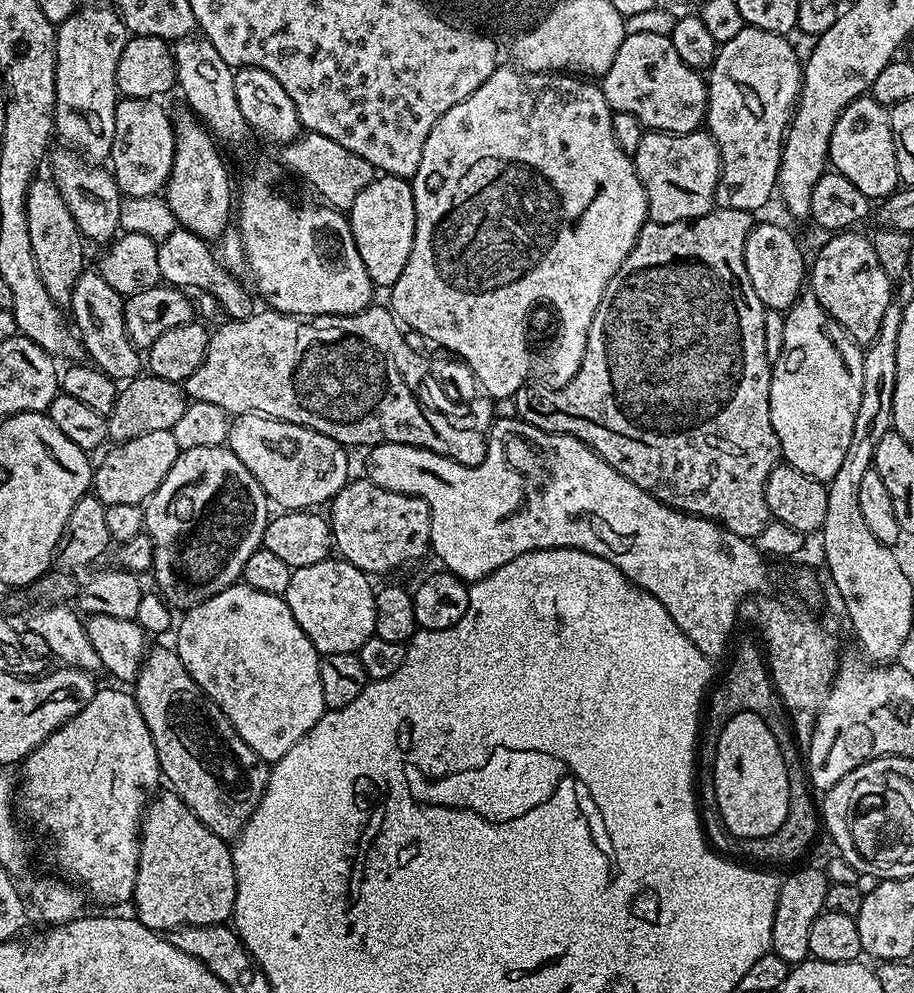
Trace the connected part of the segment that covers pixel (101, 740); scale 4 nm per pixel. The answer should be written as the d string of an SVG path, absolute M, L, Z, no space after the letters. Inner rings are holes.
M101 687L96 691L94 698L90 698L90 702L86 702L86 706L82 706L82 710L78 714L74 714L74 718L70 718L58 731L50 734L50 738L46 738L46 742L39 744L22 761L22 767L19 769L19 771L21 770L20 776L18 772L18 812L23 819L25 816L52 843L52 852L56 855L56 864L65 872L63 875L69 881L75 882L89 897L92 895L100 904L125 903L127 905L134 894L136 875L138 874L140 821L145 808L148 807L150 801L157 795L158 789L161 787L159 784L162 784L162 773L158 762L158 754L154 750L154 738L146 726L146 718L142 718L142 710L138 710L138 702L135 695L131 691L123 692L120 689L123 687L112 687L116 688Z

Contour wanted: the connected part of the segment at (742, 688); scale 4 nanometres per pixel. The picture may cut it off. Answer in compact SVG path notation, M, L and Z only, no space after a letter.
M752 644L737 646L736 653L732 656L733 664L724 676L724 704L728 707L729 713L753 712L758 714L758 718L762 718L762 722L766 722L766 726L770 726L770 734L774 734L778 750L782 750L782 762L786 762L786 774L792 783L792 789L788 799L786 822L782 822L782 826L774 830L774 834L747 841L746 848L756 860L765 860L768 864L795 865L795 860L815 842L816 831L821 831L822 828L822 820L818 815L817 801L816 804L812 801L814 792L806 779L806 764L796 742L796 733L792 731L784 701L772 685L772 677L765 663L765 653L757 645L756 648Z

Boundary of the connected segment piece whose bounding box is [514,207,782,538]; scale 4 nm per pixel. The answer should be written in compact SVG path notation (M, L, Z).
M713 207L711 212L691 222L683 220L682 222L670 222L669 224L644 223L638 238L634 242L634 250L630 250L630 254L626 254L626 262L622 262L622 266L618 266L618 274L614 274L614 278L610 278L610 282L602 294L602 302L598 302L598 310L594 310L594 322L590 322L590 334L586 338L586 354L582 354L578 374L574 374L574 378L570 378L570 382L566 382L561 388L548 386L545 387L545 392L535 392L532 389L535 387L525 386L516 391L514 397L514 403L516 403L515 415L519 419L526 421L530 426L538 426L547 432L556 432L559 436L578 438L586 446L594 449L606 463L614 466L614 470L618 470L618 474L622 474L630 482L634 482L634 486L638 486L644 492L648 492L655 500L660 500L668 507L676 509L677 512L686 512L689 516L703 516L705 520L714 520L726 530L745 538L755 538L758 534L762 534L764 527L770 523L768 507L766 506L766 478L770 478L770 470L774 470L782 460L778 434L774 434L774 426L770 422L770 382L772 381L773 361L769 360L768 355L766 355L766 330L764 329L764 313L766 309L758 298L758 294L754 294L750 274L746 274L746 238L750 234L753 223L753 213L746 210L730 210L729 208L718 207Z

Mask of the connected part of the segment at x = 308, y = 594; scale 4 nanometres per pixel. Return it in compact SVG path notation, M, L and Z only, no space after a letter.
M329 558L314 562L314 566L292 569L290 586L284 591L284 601L290 606L290 614L302 626L317 652L323 654L359 653L360 647L374 635L376 630L376 592L369 577L361 568L356 568L343 558Z

